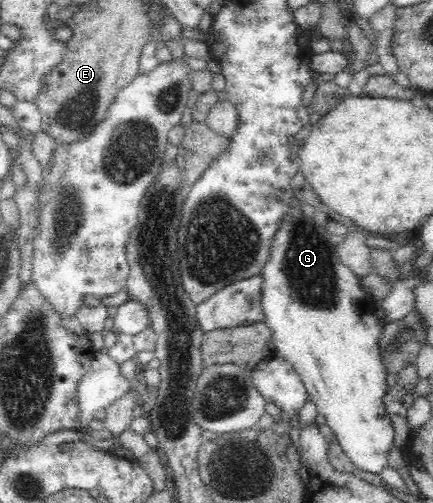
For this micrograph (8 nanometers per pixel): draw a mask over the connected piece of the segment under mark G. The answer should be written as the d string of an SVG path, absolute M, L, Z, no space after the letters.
M297 208L295 214L286 214L280 220L280 228L272 240L271 258L264 266L262 275L264 280L262 309L264 309L264 322L273 333L272 344L275 348L274 356L287 360L292 368L300 375L304 387L307 389L309 399L316 405L317 412L324 415L326 424L335 434L344 454L360 469L370 472L370 474L380 474L388 464L388 452L394 444L394 427L390 421L390 413L386 409L388 405L387 391L389 387L386 383L386 363L380 355L380 345L378 340L382 336L383 324L375 313L373 297L364 290L361 280L354 275L346 265L340 261L337 252L337 240L326 230L326 227L318 225L311 217L304 216Z

